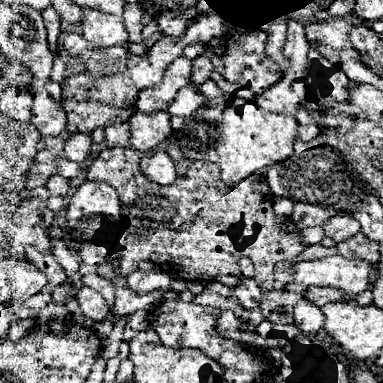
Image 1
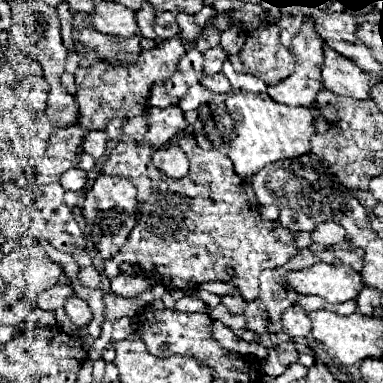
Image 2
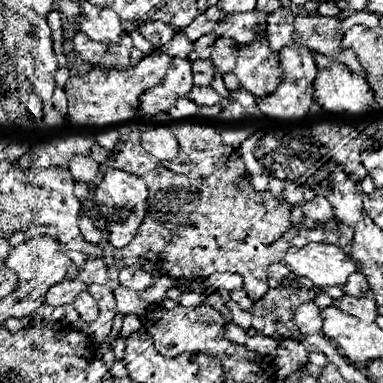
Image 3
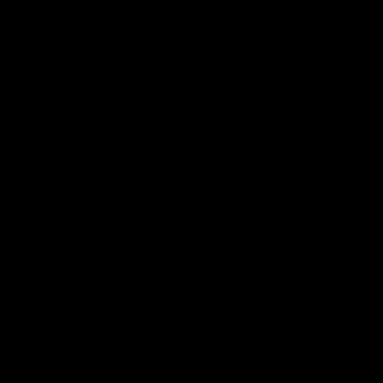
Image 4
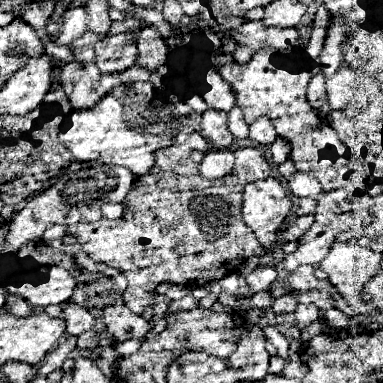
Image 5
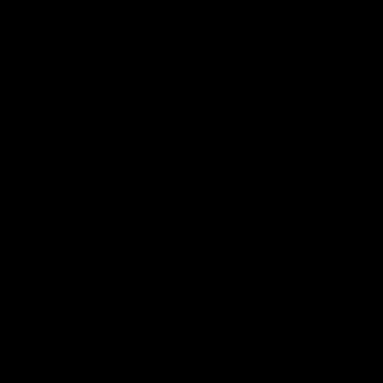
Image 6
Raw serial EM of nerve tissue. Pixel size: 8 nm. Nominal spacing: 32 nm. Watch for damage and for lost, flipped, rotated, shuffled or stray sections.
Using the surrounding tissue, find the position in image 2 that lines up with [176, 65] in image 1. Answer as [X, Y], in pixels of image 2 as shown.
[190, 58]

